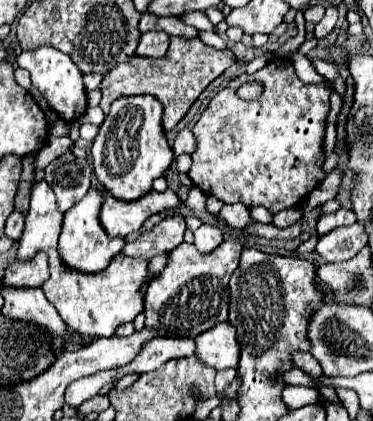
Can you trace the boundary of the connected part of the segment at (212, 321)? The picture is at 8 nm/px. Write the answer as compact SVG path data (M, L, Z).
M224 240L214 252L200 252L194 244L182 242L170 252L168 266L164 272L152 280L146 292L146 324L156 328L158 336L188 336L196 338L198 334L210 330L212 326L228 320L228 302L230 290L228 280L240 264L242 244L234 240Z

